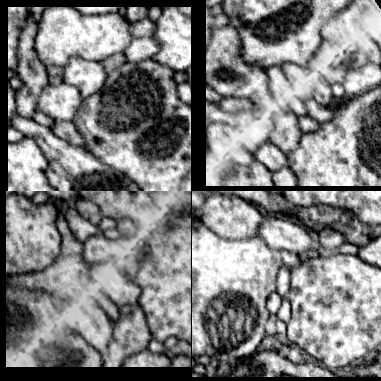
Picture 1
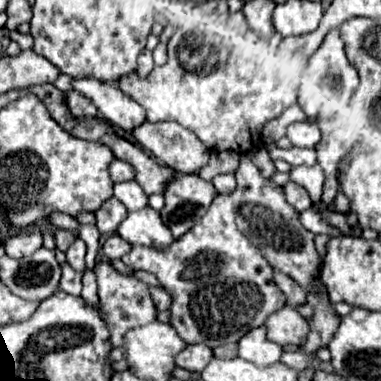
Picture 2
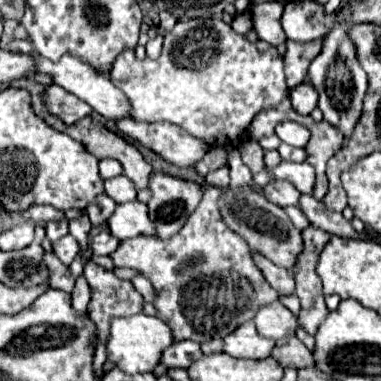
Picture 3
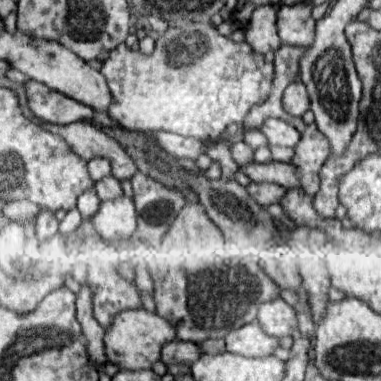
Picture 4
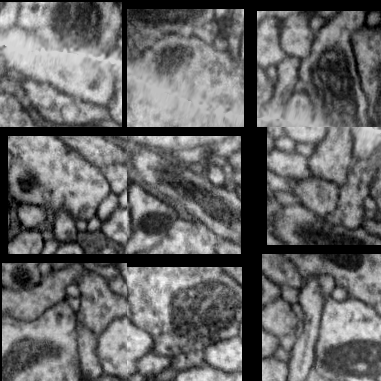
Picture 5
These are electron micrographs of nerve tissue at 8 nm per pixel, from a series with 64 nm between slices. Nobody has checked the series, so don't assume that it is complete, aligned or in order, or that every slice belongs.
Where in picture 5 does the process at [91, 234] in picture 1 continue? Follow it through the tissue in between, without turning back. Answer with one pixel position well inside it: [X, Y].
[292, 166]

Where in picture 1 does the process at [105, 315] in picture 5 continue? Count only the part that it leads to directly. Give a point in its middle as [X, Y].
[221, 64]

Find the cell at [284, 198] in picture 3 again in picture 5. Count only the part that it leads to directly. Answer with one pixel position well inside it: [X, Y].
[276, 182]

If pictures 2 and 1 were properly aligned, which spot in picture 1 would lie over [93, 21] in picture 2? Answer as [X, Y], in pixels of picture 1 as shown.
[347, 316]

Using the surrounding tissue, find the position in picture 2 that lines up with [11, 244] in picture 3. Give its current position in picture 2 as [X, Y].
[17, 247]

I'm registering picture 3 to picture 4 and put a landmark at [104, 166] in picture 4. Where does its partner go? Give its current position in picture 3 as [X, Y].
[112, 166]

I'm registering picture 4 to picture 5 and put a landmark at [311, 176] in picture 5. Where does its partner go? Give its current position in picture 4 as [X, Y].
[284, 183]

